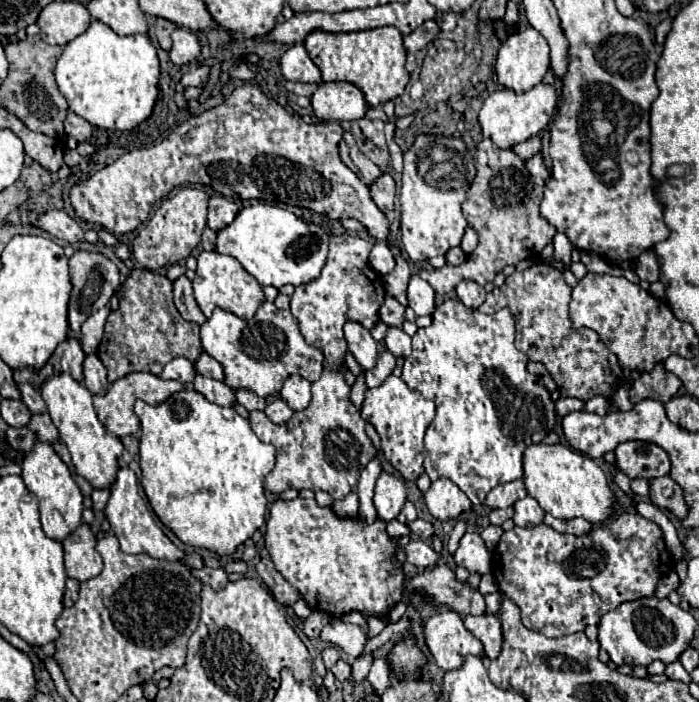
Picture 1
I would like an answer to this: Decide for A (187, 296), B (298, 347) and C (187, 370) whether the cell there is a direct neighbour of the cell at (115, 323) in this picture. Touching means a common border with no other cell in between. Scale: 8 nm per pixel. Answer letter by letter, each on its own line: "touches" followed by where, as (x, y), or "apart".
A: touches (178, 310)
B: touches (200, 338)
C: touches (172, 359)

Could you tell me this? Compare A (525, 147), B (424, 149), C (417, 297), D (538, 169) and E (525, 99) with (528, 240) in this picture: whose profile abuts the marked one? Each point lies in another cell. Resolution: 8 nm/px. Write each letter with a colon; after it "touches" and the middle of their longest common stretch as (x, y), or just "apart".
A: touches (517, 155)
B: touches (468, 188)
C: touches (428, 283)
D: touches (531, 176)
E: touches (494, 144)

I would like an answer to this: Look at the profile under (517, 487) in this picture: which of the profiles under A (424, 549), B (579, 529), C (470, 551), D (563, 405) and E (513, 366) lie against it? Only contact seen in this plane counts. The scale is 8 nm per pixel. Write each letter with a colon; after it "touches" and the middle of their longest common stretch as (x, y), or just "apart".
A: apart
B: apart
C: apart
D: apart
E: touches (498, 485)

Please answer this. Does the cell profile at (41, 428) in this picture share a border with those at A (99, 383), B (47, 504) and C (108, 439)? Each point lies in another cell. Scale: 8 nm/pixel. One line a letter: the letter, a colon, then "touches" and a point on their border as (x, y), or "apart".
A: apart
B: touches (44, 441)
C: touches (54, 425)

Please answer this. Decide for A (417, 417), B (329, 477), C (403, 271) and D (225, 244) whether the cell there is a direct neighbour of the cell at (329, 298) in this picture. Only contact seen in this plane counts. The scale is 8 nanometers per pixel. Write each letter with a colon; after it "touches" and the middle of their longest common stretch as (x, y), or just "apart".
A: apart
B: touches (334, 370)
C: touches (383, 285)
D: touches (322, 268)

